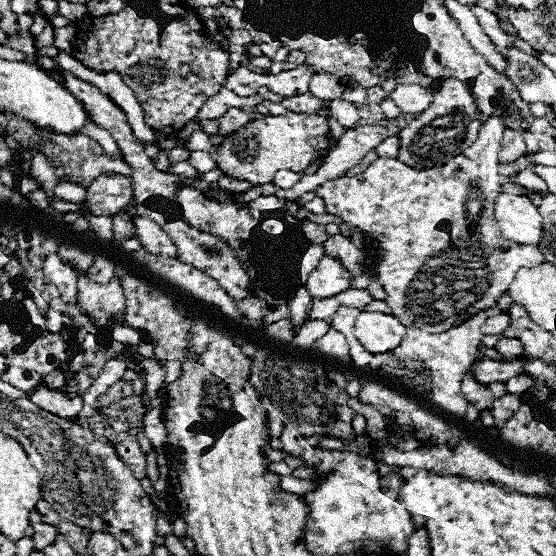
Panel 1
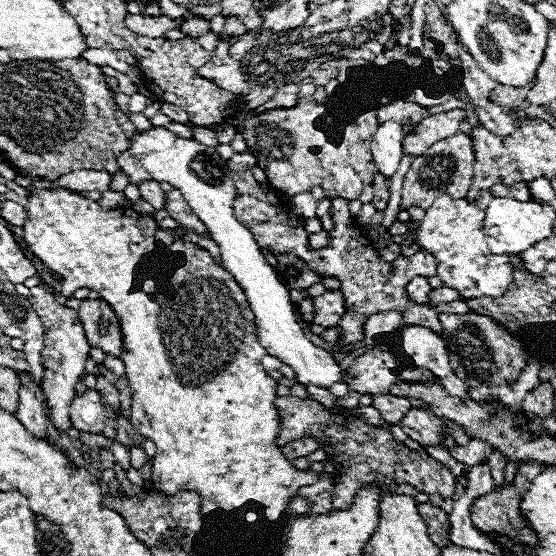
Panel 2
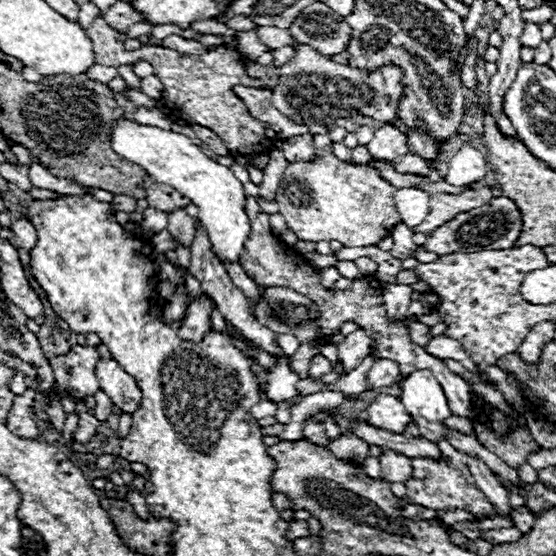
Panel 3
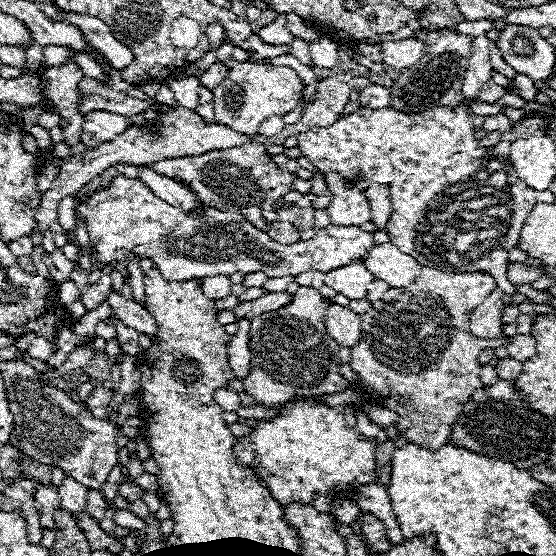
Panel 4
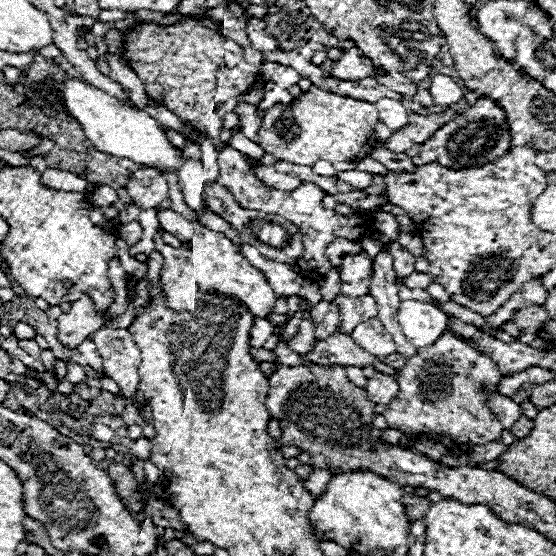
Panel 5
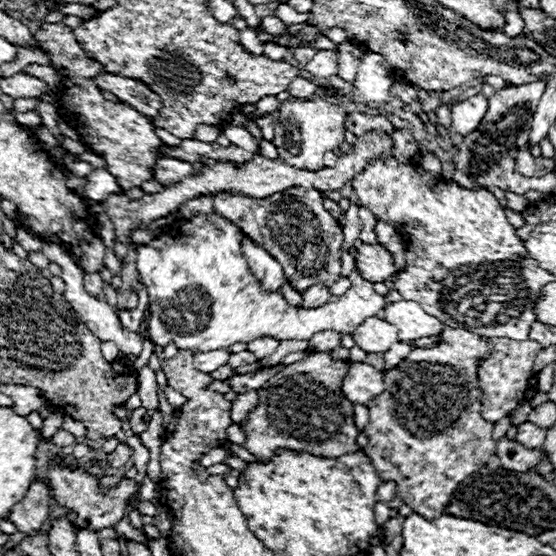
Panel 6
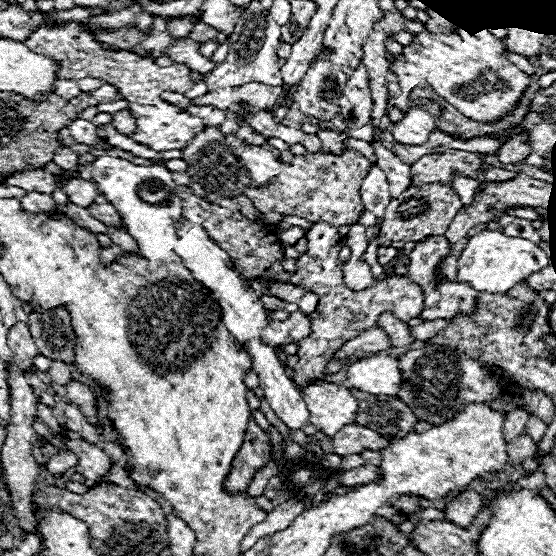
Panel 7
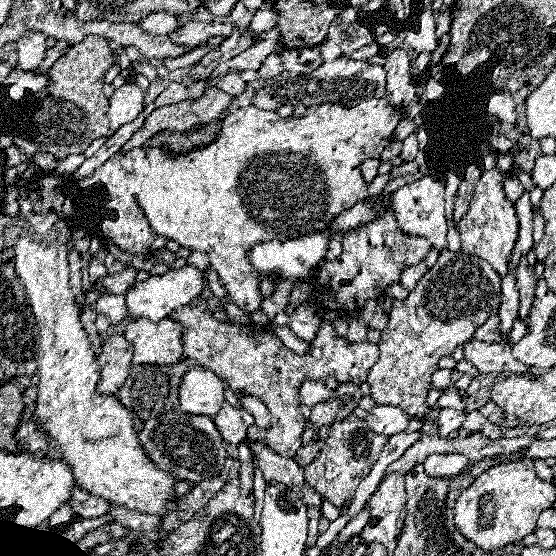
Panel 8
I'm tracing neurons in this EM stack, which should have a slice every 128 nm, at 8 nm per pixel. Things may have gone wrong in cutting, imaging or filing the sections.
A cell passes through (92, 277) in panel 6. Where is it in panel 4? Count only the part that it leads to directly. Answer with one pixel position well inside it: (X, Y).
(23, 246)

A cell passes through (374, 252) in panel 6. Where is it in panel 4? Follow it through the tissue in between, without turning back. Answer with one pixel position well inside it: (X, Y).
(350, 207)

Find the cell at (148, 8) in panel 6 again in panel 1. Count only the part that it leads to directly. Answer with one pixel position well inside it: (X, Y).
(149, 42)

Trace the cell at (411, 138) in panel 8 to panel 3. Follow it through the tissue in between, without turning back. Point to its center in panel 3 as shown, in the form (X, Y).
(202, 264)

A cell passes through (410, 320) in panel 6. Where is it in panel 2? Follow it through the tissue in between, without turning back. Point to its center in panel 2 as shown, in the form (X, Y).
(414, 344)

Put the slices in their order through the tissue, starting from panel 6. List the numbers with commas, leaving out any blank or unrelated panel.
6, 4, 1, 5, 3, 2, 7, 8

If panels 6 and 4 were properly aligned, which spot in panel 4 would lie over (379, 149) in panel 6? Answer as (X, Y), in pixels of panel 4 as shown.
(328, 100)

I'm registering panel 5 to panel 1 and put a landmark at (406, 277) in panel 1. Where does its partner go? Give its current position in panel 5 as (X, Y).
(448, 264)

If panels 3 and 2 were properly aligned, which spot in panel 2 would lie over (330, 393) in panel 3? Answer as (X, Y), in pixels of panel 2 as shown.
(318, 344)

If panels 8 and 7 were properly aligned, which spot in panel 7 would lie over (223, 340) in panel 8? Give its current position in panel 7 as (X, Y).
(319, 356)

